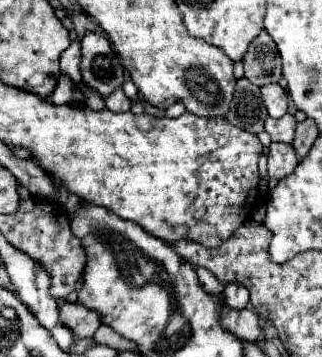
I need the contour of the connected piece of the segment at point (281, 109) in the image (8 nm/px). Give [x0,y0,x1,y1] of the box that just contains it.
[262,83,288,119]

